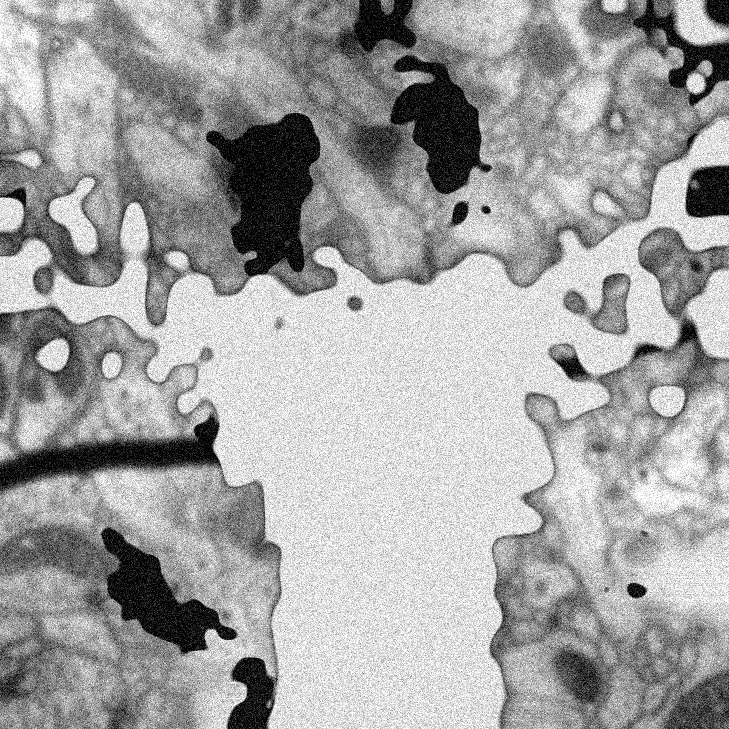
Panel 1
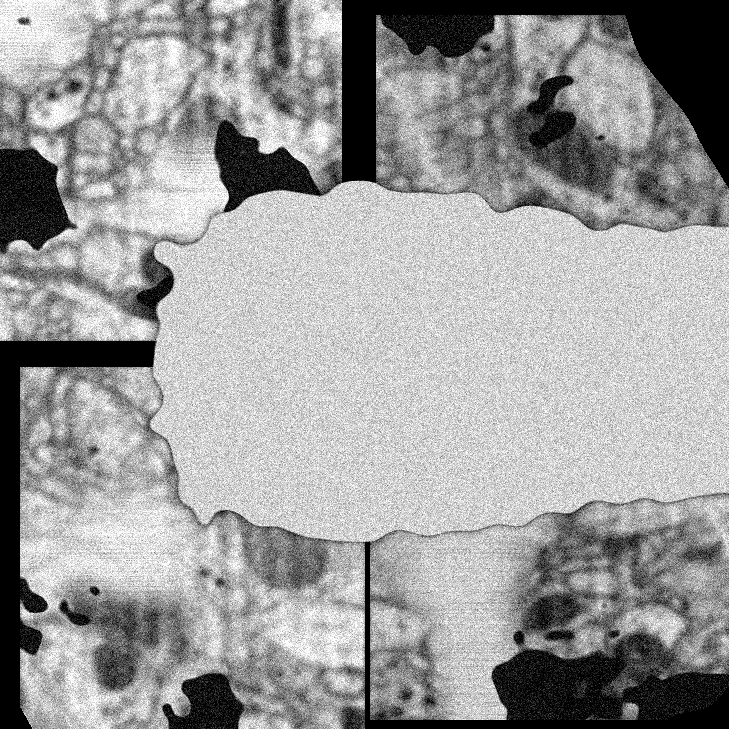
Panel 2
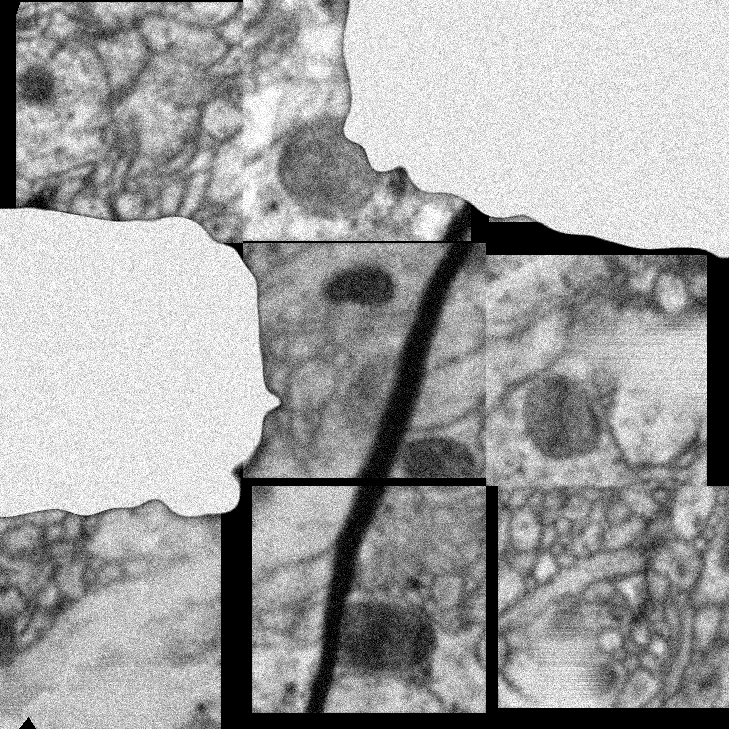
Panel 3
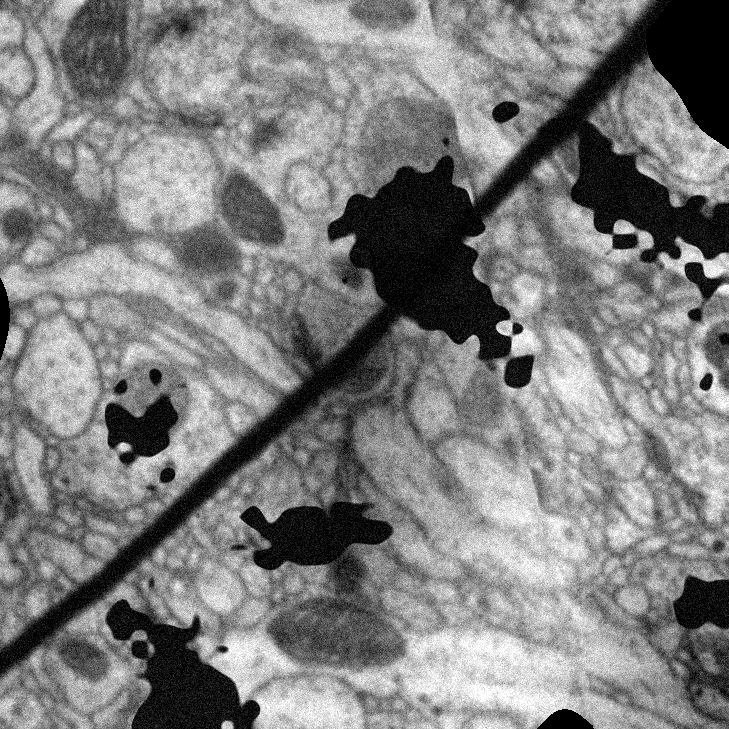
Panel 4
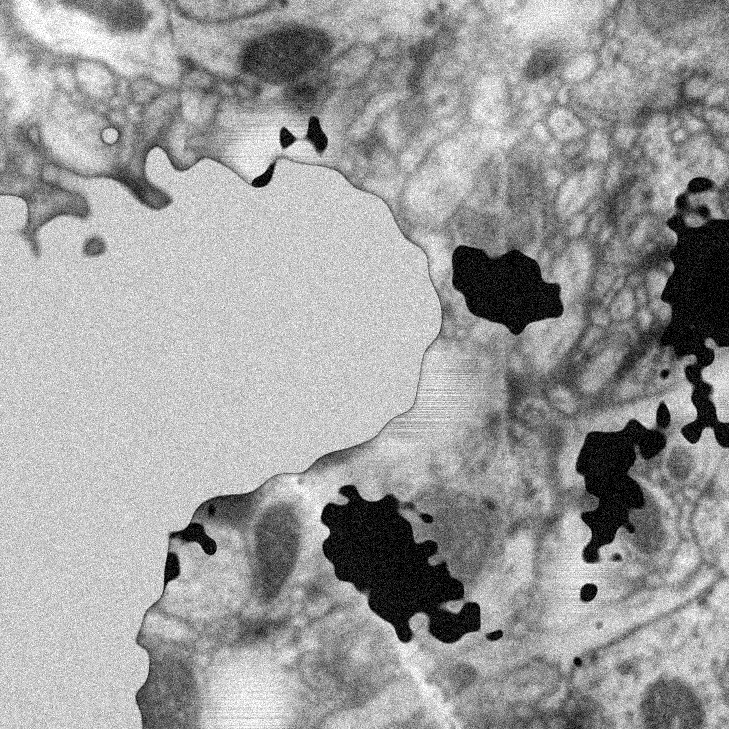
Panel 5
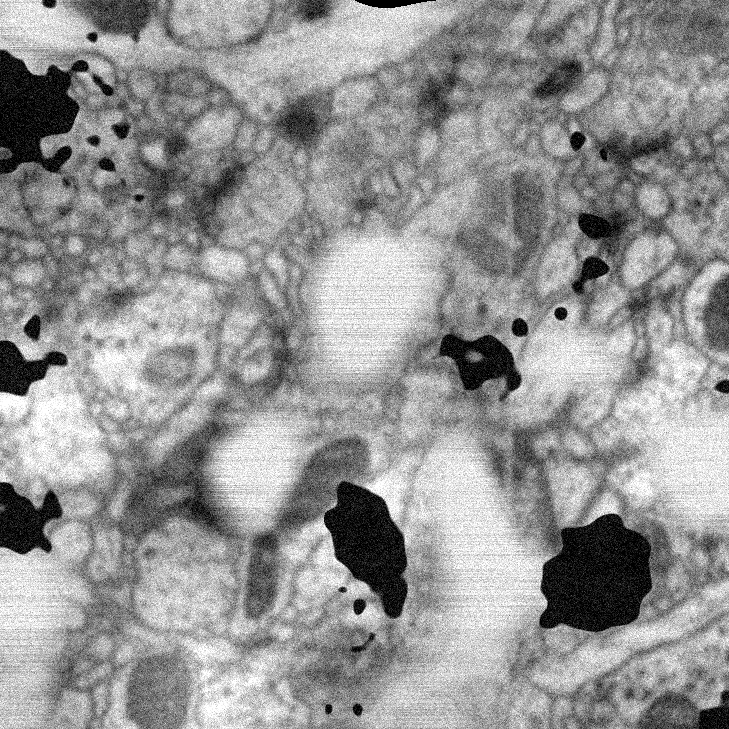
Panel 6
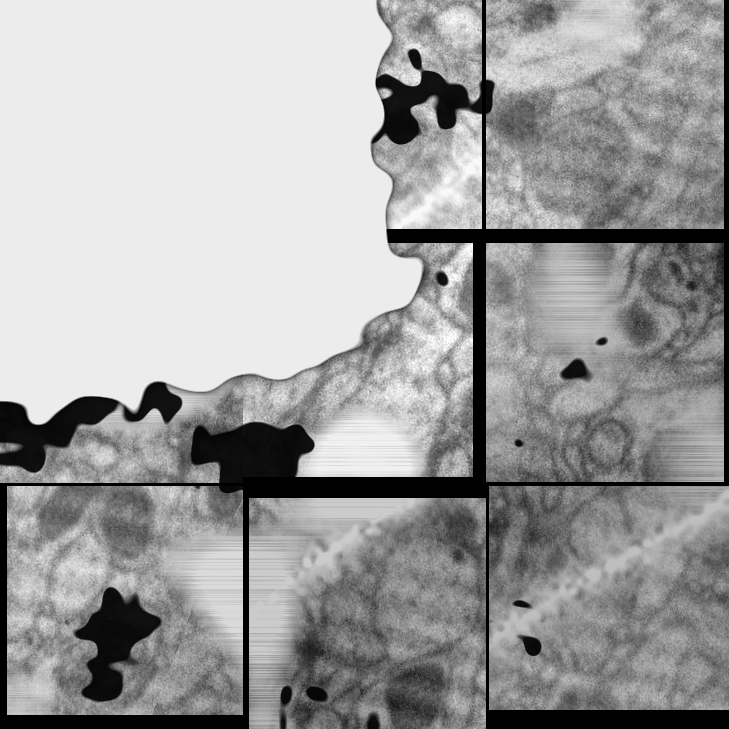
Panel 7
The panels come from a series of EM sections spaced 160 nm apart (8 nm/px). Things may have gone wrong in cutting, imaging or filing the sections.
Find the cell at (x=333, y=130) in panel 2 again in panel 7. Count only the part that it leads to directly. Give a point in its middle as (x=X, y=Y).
(x=459, y=28)

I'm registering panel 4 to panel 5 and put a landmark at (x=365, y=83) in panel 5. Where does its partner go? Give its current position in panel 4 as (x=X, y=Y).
(x=410, y=585)

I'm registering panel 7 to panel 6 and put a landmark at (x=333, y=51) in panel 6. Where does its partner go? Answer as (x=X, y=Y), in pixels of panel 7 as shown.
(x=557, y=57)

